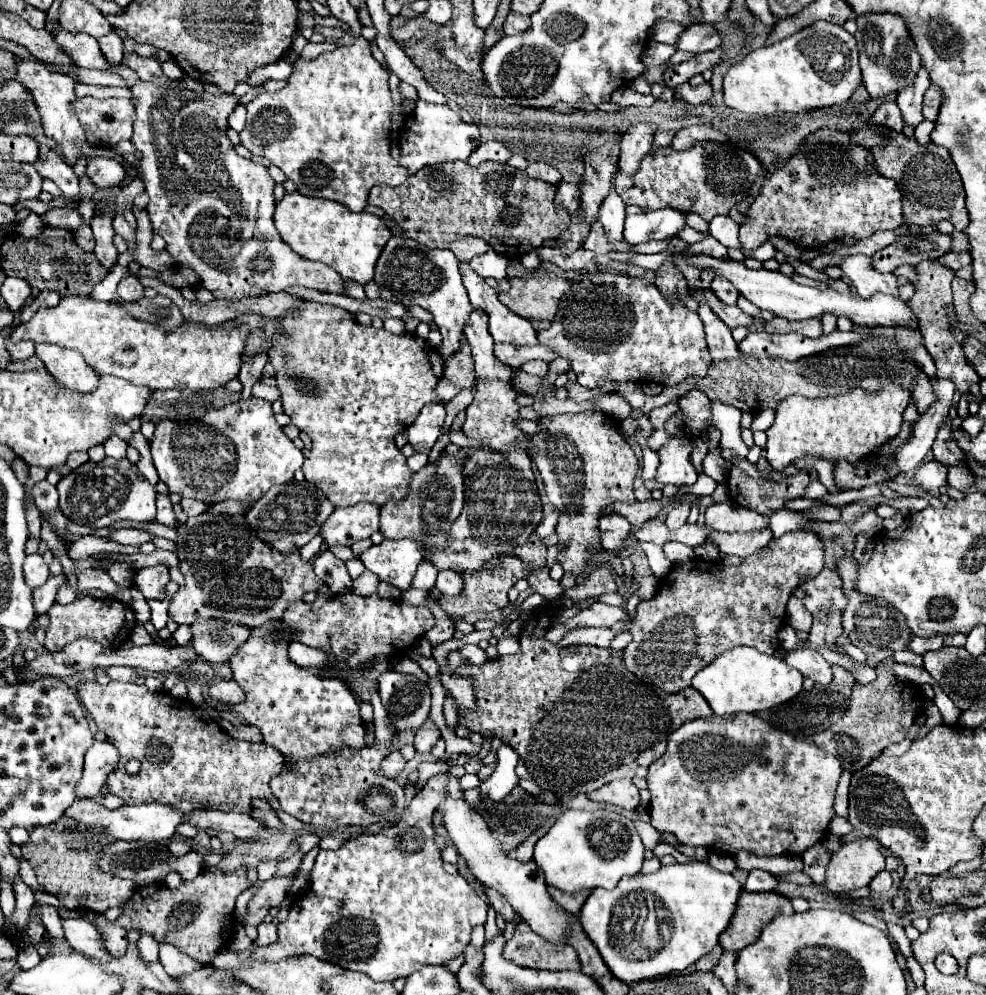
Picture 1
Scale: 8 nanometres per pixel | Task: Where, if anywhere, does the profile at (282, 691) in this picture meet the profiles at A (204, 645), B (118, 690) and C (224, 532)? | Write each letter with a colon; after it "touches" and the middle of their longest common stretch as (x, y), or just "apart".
A: touches (239, 645)
B: touches (277, 750)
C: touches (265, 623)

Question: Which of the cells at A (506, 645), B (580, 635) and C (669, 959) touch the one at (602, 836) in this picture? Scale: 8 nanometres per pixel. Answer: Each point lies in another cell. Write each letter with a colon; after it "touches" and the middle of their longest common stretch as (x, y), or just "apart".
A: apart
B: apart
C: touches (617, 883)

